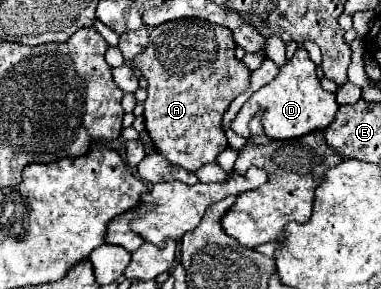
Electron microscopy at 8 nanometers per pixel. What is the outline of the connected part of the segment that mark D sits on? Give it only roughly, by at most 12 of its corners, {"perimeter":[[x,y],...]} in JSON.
{"perimeter":[[297,49],[231,129],[249,137],[261,107],[269,139],[325,131],[339,109]]}

